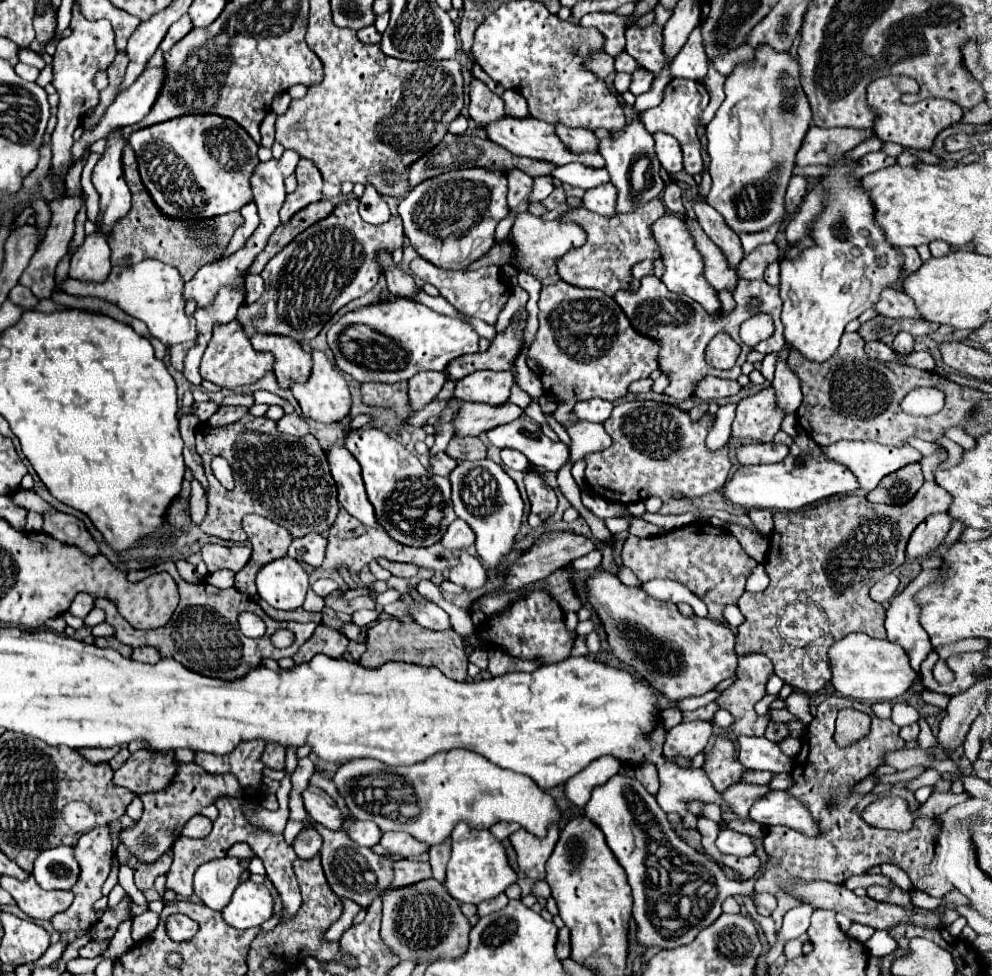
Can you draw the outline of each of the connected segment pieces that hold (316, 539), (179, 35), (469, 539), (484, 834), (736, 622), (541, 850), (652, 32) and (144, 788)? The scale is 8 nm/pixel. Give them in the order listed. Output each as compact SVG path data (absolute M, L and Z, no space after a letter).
M308 534L308 536L292 542L288 556L298 562L306 562L310 566L322 566L324 552L326 552L326 536L324 534Z
M184 14L178 22L174 22L174 24L170 26L168 34L164 36L164 40L162 40L162 44L160 44L162 52L168 52L168 50L170 50L176 42L180 42L192 28L194 28L194 26L192 26L192 22L190 22L190 16Z
M460 518L456 522L452 522L448 526L448 532L444 534L442 538L442 544L452 550L452 552L458 552L458 550L466 550L474 544L474 532L470 530L470 526L466 526L466 522L462 522Z
M458 822L450 834L450 842L452 842L452 856L448 862L444 886L448 894L454 894L454 900L480 904L488 898L498 896L518 880L518 874L508 864L506 848L502 846L500 840L492 836L490 830L474 830L466 822Z
M730 604L730 606L724 608L724 620L726 620L732 628L738 628L738 626L744 622L744 616L742 616L742 612L738 610L736 604Z
M552 826L552 830L546 832L546 838L538 838L530 834L528 830L520 828L510 836L510 842L518 854L518 866L520 870L532 878L532 880L544 880L546 872L546 860L550 858L556 842L558 842L558 826Z
M650 24L650 26L632 26L626 32L626 52L638 62L640 68L658 74L658 70L662 70L664 64L664 54L662 54L662 28L658 24Z
M148 750L134 752L128 762L114 772L114 784L132 790L134 794L158 792L166 788L176 774L174 752L152 754Z

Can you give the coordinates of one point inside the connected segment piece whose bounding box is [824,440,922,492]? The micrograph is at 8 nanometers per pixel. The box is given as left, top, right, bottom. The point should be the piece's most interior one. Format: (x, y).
(870, 462)

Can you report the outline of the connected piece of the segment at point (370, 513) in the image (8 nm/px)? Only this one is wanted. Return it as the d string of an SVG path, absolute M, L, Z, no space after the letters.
M334 446L324 452L330 462L330 474L338 486L340 506L346 508L362 524L378 526L378 522L374 518L374 506L370 504L366 490L364 490L358 460L354 460L354 456L344 446L342 448Z

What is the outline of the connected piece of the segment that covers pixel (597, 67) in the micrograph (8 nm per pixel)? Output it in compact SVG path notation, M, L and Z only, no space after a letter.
M604 52L594 54L594 58L590 58L590 62L586 62L586 66L590 66L590 70L598 72L598 78L606 78L610 72L614 72L614 58L606 56Z

